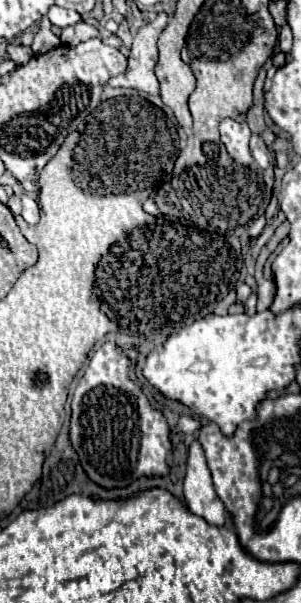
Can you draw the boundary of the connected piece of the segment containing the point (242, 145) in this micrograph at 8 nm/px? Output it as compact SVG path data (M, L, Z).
M223 119L221 121L221 141L225 143L229 155L241 163L249 165L251 163L251 153L249 153L249 137L251 129L247 123L237 123L233 119Z

